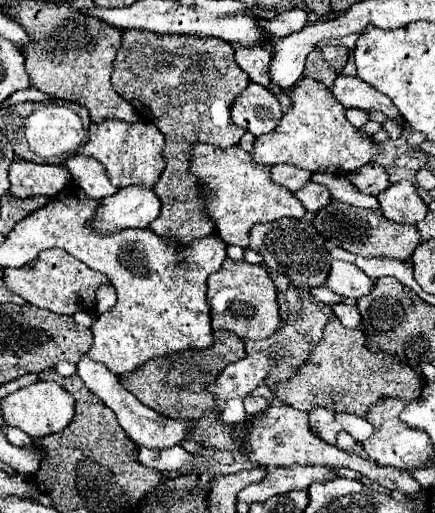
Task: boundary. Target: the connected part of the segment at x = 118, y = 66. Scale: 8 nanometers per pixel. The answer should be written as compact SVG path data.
M124 30L122 46L114 60L112 86L146 122L160 128L166 138L162 150L166 168L154 186L162 202L162 212L150 224L150 230L174 238L178 246L188 246L192 238L204 238L216 228L208 218L202 186L198 186L198 178L190 174L190 150L198 142L222 150L234 144L238 146L246 130L240 130L240 126L232 122L230 108L248 84L250 78L236 64L232 44L220 38Z

